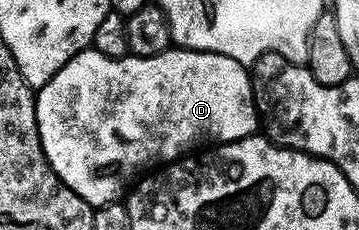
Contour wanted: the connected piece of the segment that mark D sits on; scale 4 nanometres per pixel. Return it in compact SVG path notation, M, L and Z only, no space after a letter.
M92 46L85 48L83 52L76 53L45 86L37 89L34 102L34 118L38 123L38 142L42 147L42 155L50 164L50 169L54 171L64 186L68 186L77 196L84 198L84 202L88 202L91 206L115 203L127 191L131 181L141 177L143 173L155 166L173 162L193 153L195 150L201 149L203 146L231 144L233 140L243 140L245 136L255 135L260 128L258 108L254 105L254 82L247 65L243 61L231 56L225 56L219 52L197 52L194 48L179 48L177 46L172 46L166 52L161 52L155 56L127 54L118 60L100 54Z

